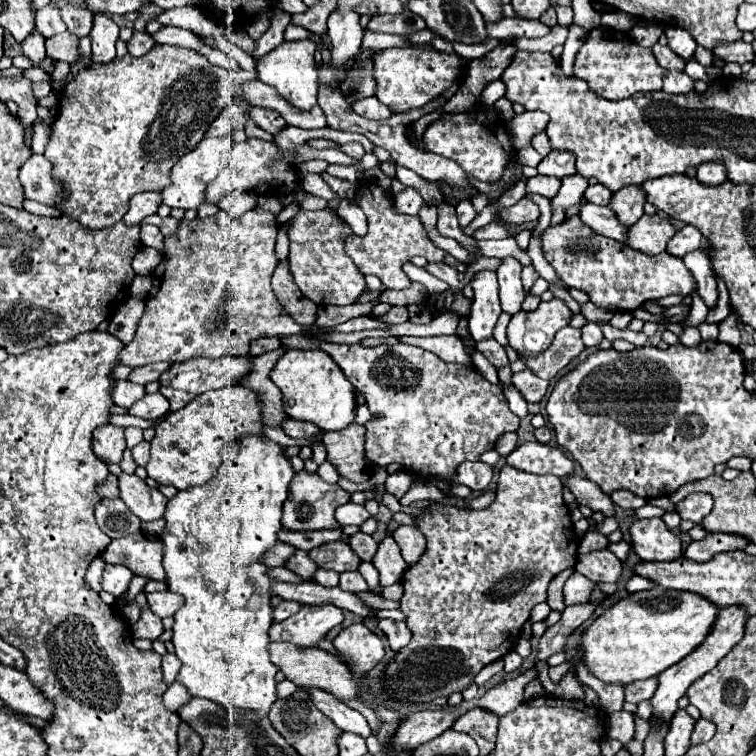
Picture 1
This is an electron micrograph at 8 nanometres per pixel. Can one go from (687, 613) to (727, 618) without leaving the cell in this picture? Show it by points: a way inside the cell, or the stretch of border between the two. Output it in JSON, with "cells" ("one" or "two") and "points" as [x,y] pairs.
{"cells":"two","points":[[690,654],[694,652],[694,649],[698,648],[698,645],[702,644],[702,641],[705,641],[706,635],[713,628],[719,610]]}

